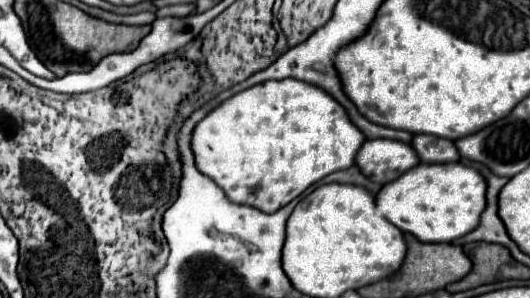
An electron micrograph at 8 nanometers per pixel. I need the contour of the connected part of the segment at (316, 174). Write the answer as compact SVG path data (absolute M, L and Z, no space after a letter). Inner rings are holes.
M292 78L262 82L230 96L196 124L196 130L192 132L196 168L212 178L228 194L230 202L246 204L270 214L292 202L324 176L354 166L356 150L360 150L366 138L348 120L344 108L318 86L308 86L306 82Z

